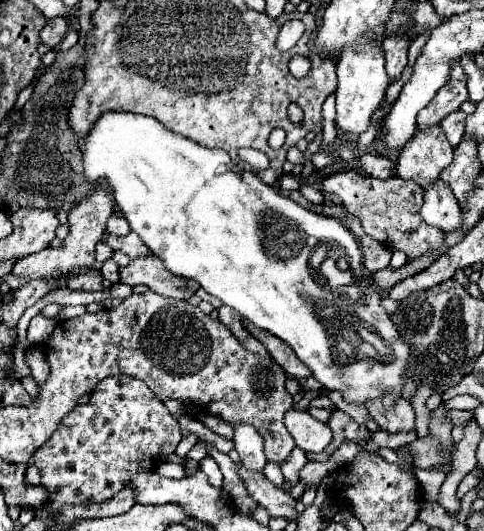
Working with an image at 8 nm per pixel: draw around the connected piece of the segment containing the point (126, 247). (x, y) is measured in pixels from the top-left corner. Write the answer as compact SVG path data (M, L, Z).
M130 231L126 237L106 235L102 241L104 241L104 243L108 243L112 249L120 249L120 251L122 251L122 253L126 253L130 259L134 259L136 255L142 255L142 253L134 253L134 245L142 245L142 243L136 243L136 241L134 241L136 237L138 237L138 235Z

